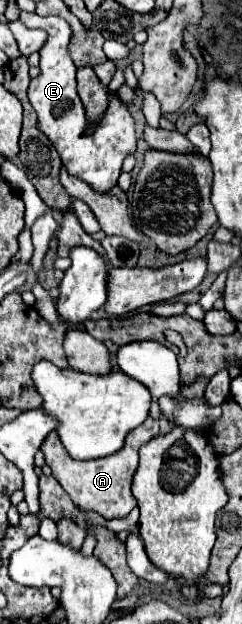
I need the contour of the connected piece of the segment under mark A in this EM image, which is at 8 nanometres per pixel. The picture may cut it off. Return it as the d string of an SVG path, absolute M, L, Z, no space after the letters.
M147 418L141 426L131 430L131 434L125 440L123 450L119 450L117 454L97 458L97 460L71 460L71 456L63 450L57 432L51 432L41 444L41 452L45 456L45 464L51 466L53 476L59 480L59 484L67 490L67 494L75 500L75 504L81 510L93 510L101 514L105 520L113 520L113 518L127 516L137 506L131 494L131 480L139 466L139 448L159 434L161 434L159 422Z

